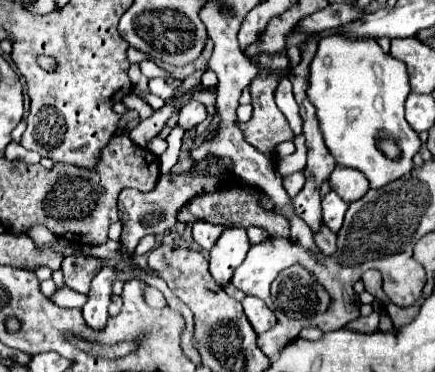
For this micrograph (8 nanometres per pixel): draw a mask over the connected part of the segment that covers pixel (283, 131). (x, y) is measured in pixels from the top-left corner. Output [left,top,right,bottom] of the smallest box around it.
[239,52,293,158]

